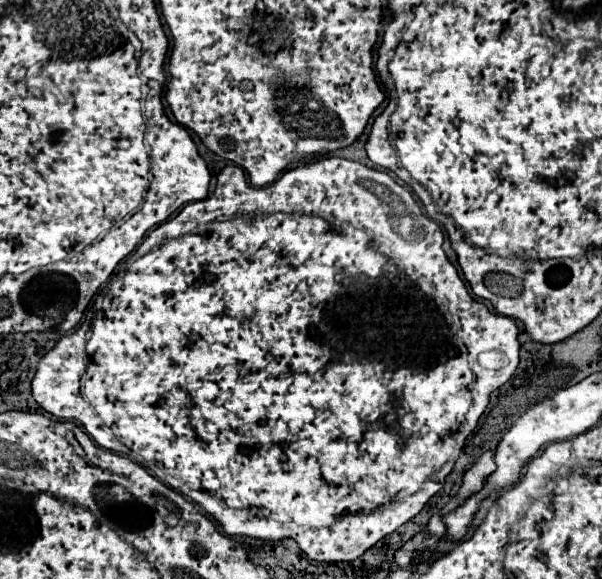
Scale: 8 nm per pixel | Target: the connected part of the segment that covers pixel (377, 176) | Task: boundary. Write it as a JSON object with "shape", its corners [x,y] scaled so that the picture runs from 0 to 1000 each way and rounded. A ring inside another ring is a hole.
{"shape":[[[543,273],[480,294],[440,325],[424,325],[410,314],[407,297],[397,287],[374,287],[364,297],[360,325],[347,342],[311,352],[294,373],[261,390],[208,449],[204,466],[164,501],[135,553],[135,560],[148,556],[151,584],[148,570],[125,570],[115,580],[105,580],[88,604],[71,611],[51,660],[55,687],[91,722],[128,725],[138,732],[161,770],[204,788],[211,784],[211,770],[221,798],[238,805],[251,822],[264,826],[291,850],[307,853],[314,864],[331,870],[344,891],[364,902],[374,922],[434,933],[487,929],[517,967],[586,971],[633,929],[659,915],[663,905],[693,891],[709,864],[733,846],[776,753],[789,743],[806,712],[812,680],[839,663],[862,629],[859,560],[842,546],[816,539],[802,522],[792,522],[776,504],[772,487],[762,480],[759,463],[746,453],[733,425],[736,401],[726,383],[713,380],[699,366],[686,335],[673,321],[663,321],[643,297],[570,273]],[[816,604],[826,611],[826,629],[806,636],[796,625],[796,615]],[[473,784],[507,784],[507,791],[480,791],[480,798],[467,798]],[[354,812],[367,812],[360,819],[370,826],[360,822],[360,836],[341,836],[341,819],[354,819]],[[467,902],[490,902],[510,910],[493,915],[493,908],[477,908],[477,903],[467,908]]]}

